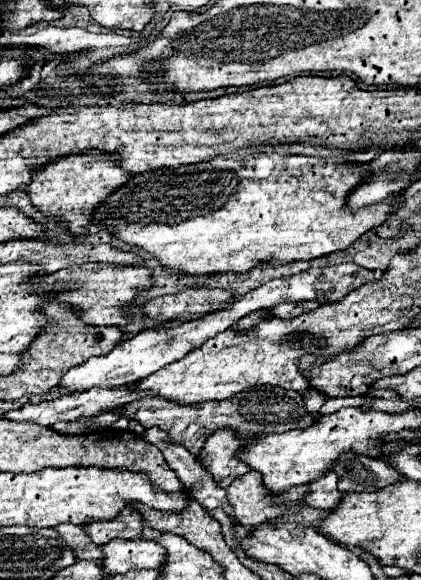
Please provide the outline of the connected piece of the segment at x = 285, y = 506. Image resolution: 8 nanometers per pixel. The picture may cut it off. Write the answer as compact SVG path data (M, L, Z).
M251 470L231 482L227 488L227 500L235 510L237 524L251 528L269 518L295 514L305 498L305 490L307 486L295 486L277 496L265 494L261 474Z

